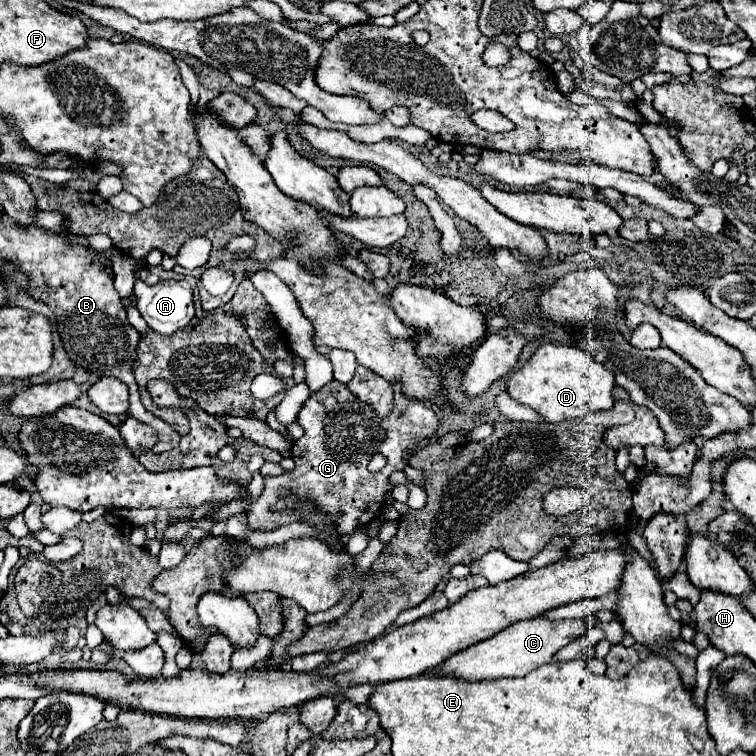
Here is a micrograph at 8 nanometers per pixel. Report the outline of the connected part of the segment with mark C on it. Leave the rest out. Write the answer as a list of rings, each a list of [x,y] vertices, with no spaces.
[[[588,614],[584,618],[572,618],[572,620],[550,620],[546,616],[536,616],[524,622],[516,622],[502,632],[494,634],[490,640],[478,642],[470,646],[468,650],[462,650],[448,658],[442,666],[442,674],[466,678],[466,680],[486,680],[486,678],[516,678],[516,676],[526,676],[528,672],[536,670],[538,666],[552,662],[554,654],[564,648],[568,642],[578,640],[582,636],[582,626],[584,634],[596,624],[596,614]]]

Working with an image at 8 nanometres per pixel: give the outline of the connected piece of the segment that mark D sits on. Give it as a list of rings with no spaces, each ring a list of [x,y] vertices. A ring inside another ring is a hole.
[[[560,344],[540,346],[520,370],[514,370],[508,376],[506,388],[516,402],[536,410],[540,418],[548,424],[584,418],[592,412],[610,410],[614,406],[612,372],[606,370],[600,362],[596,362],[588,352],[572,346]]]

